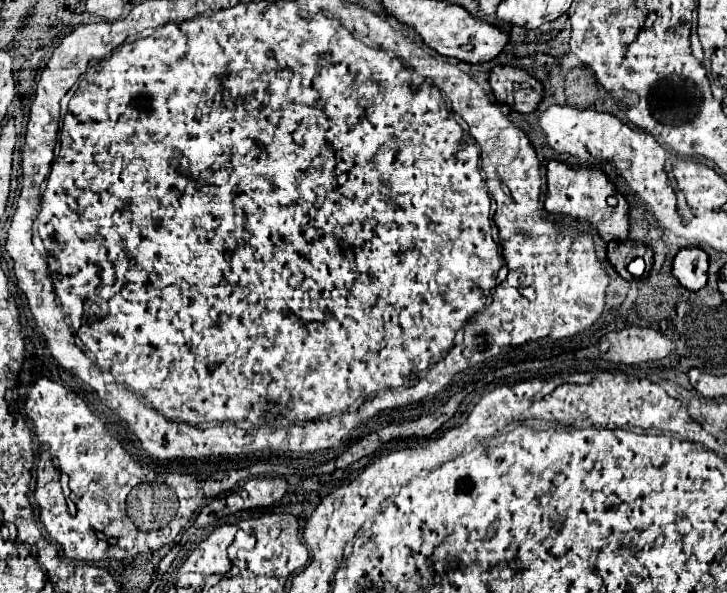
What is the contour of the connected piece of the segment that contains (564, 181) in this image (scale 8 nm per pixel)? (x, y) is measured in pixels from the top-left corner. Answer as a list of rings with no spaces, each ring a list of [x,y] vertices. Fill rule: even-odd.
[[[549,161],[547,165],[547,195],[545,195],[545,211],[547,213],[561,213],[569,215],[575,221],[587,221],[599,237],[609,241],[625,241],[629,231],[629,217],[627,217],[627,201],[623,195],[615,191],[615,187],[609,183],[603,171],[599,169],[571,169],[565,163]],[[607,197],[617,197],[617,205],[611,207],[607,203]]]

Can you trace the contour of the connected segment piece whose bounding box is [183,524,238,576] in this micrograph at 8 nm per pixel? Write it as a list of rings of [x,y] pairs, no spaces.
[[[223,524],[214,531],[192,551],[183,566],[187,571],[202,574],[217,574],[223,576],[231,569],[231,562],[227,556],[227,549],[234,540],[238,530],[237,525]]]

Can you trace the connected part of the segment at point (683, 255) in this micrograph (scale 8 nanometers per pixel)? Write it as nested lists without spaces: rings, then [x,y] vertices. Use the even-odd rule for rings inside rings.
[[[687,247],[681,249],[673,259],[673,277],[681,283],[681,287],[699,291],[707,283],[707,267],[707,253],[699,247]]]

